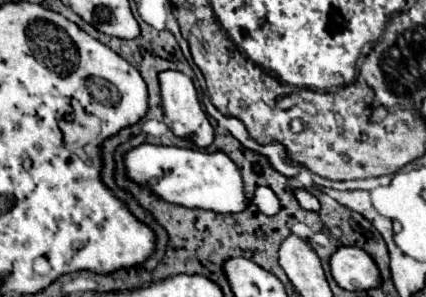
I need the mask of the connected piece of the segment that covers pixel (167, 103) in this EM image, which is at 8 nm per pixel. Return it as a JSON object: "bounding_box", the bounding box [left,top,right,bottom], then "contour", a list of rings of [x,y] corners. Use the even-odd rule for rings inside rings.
{"bounding_box":[159,71,213,147],"contour":[[[165,71],[159,77],[165,121],[177,137],[191,139],[197,147],[213,143],[213,127],[201,109],[193,81],[179,71]]]}

